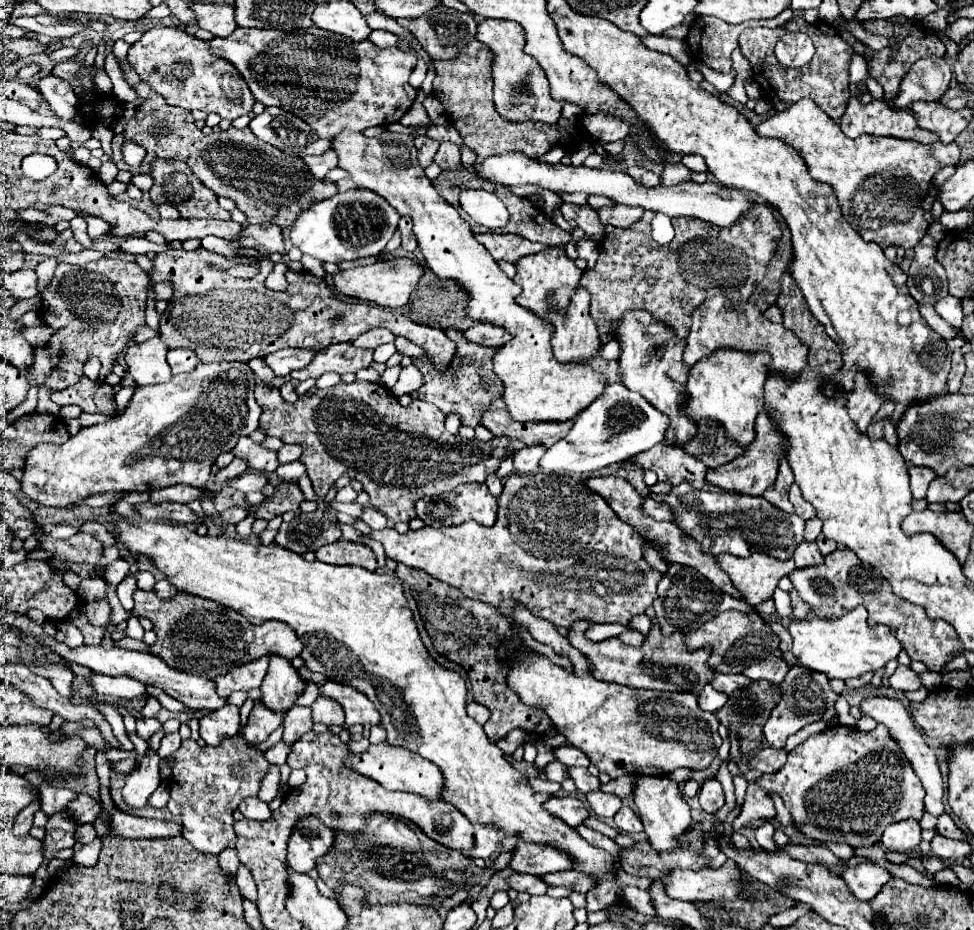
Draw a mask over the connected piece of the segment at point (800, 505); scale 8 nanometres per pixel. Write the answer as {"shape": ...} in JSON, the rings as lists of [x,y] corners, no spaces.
{"shape":[[[792,483],[792,487],[790,487],[790,501],[796,507],[796,515],[800,515],[802,519],[812,519],[816,515],[814,507],[802,497],[800,487],[796,487],[796,483]]]}

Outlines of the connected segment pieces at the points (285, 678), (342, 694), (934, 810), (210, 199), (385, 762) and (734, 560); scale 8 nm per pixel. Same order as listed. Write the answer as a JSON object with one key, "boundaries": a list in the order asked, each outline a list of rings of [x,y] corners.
{"boundaries":[[[[272,655],[268,673],[260,685],[264,705],[276,713],[284,713],[296,705],[304,689],[306,689],[306,681],[290,665],[290,661]]],[[[324,681],[320,685],[320,695],[336,699],[344,713],[346,713],[346,723],[348,727],[352,725],[378,725],[380,723],[380,713],[376,711],[376,707],[372,705],[370,699],[366,699],[364,693],[356,691],[350,685],[342,685],[336,681]]],[[[870,697],[866,701],[862,701],[860,705],[860,711],[862,715],[870,715],[876,723],[884,723],[888,729],[890,729],[890,735],[898,741],[900,749],[904,751],[904,755],[908,757],[908,761],[912,763],[916,775],[920,777],[924,789],[926,789],[926,797],[924,797],[924,805],[926,805],[926,811],[934,817],[940,817],[944,813],[944,805],[942,805],[942,795],[944,795],[944,789],[942,789],[942,777],[940,777],[940,769],[938,769],[938,763],[936,763],[936,755],[934,751],[924,743],[922,735],[920,735],[920,729],[916,727],[916,723],[912,723],[912,717],[908,715],[908,709],[898,701],[898,699],[890,699],[890,697]]],[[[156,159],[156,163],[152,163],[152,179],[154,185],[148,191],[150,199],[154,205],[160,203],[168,203],[172,207],[176,207],[180,211],[180,219],[220,219],[220,221],[230,221],[230,213],[226,209],[222,209],[218,205],[218,197],[214,191],[210,191],[208,187],[204,187],[200,183],[200,179],[196,179],[196,175],[192,175],[190,167],[186,163],[164,163],[162,159]]],[[[380,743],[380,745],[370,745],[370,749],[362,755],[352,755],[352,759],[346,761],[348,767],[356,769],[358,773],[378,781],[384,789],[388,791],[406,791],[406,793],[414,793],[420,795],[428,801],[444,801],[444,775],[440,775],[440,769],[430,763],[428,759],[404,749],[404,747],[392,747],[388,743]]],[[[724,553],[718,555],[716,561],[720,561],[720,567],[724,567],[728,577],[732,577],[732,585],[752,607],[770,599],[780,577],[794,569],[794,559],[782,563],[764,553],[752,553],[750,557],[734,557]]]]}

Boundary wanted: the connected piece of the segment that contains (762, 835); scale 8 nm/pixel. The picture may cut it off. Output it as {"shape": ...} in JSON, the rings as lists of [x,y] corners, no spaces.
{"shape":[[[766,823],[766,825],[762,825],[762,827],[756,829],[756,841],[760,843],[762,849],[776,851],[778,845],[774,843],[774,827],[772,827],[772,823]]]}

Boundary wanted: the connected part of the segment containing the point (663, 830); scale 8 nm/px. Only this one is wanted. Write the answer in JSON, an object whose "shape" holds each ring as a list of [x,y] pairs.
{"shape":[[[666,775],[660,777],[638,777],[634,787],[634,803],[638,807],[640,819],[644,823],[644,831],[648,835],[648,843],[652,849],[664,853],[682,847],[680,835],[686,835],[690,831],[690,807],[686,805],[684,797],[678,791],[678,783],[672,781]]]}

